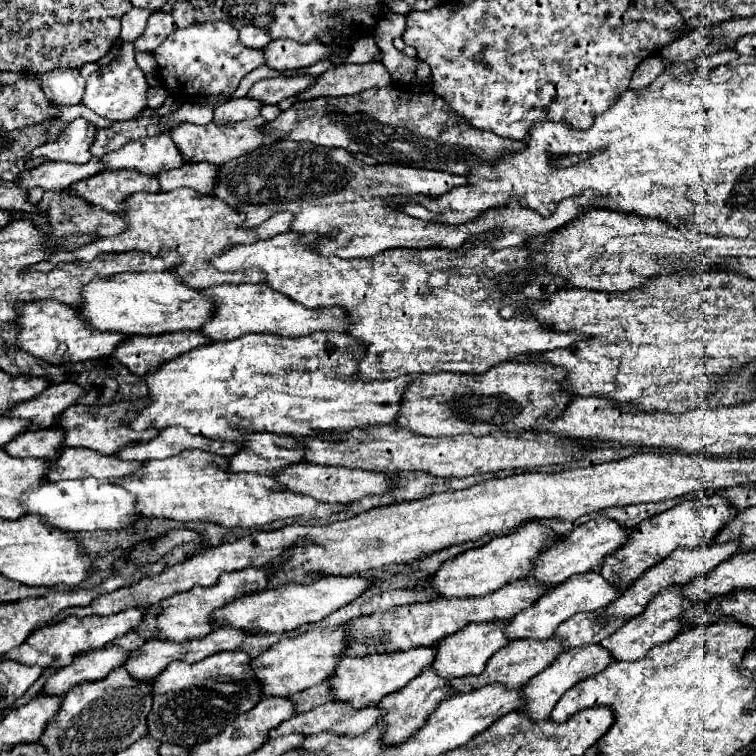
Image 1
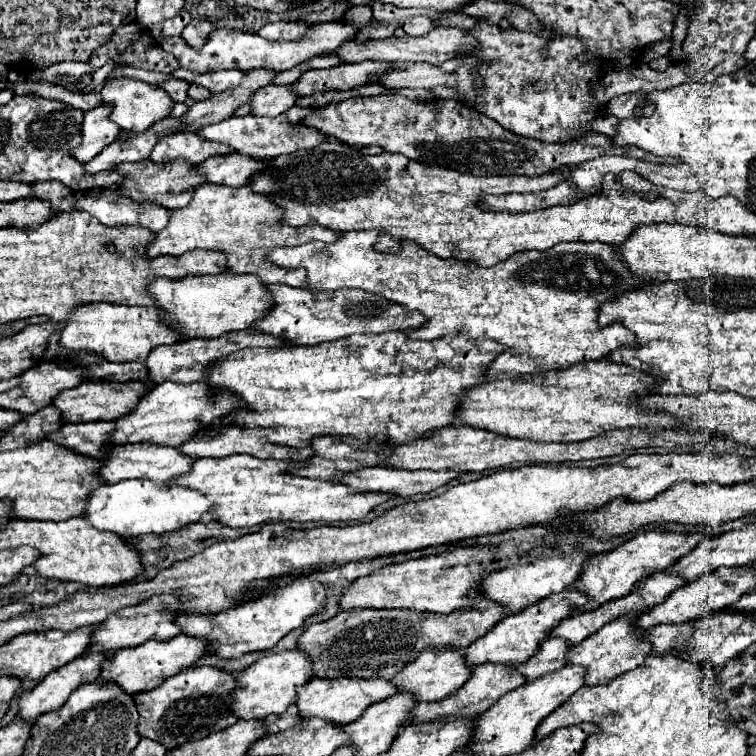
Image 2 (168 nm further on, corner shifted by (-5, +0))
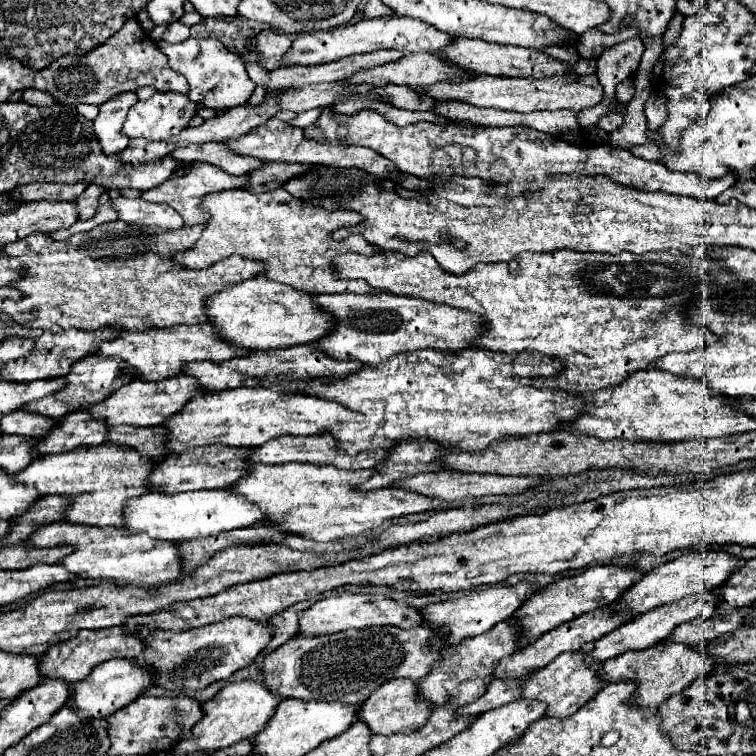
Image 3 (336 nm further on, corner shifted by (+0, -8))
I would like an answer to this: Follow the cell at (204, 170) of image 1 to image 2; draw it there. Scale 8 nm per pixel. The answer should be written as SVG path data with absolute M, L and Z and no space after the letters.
M225 154L213 156L199 164L199 172L207 174L207 182L239 188L249 184L249 176L253 176L253 172L265 172L265 164L267 160L253 160L251 156L241 154Z

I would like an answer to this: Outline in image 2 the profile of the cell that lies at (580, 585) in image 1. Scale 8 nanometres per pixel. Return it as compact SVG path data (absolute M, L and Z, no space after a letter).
M563 590L559 594L551 594L519 614L509 614L503 620L499 620L485 636L475 640L467 650L465 650L465 662L473 668L477 664L521 664L527 662L539 648L539 644L549 636L549 632L565 618L569 618L579 606L587 604L587 596L577 592L577 590Z

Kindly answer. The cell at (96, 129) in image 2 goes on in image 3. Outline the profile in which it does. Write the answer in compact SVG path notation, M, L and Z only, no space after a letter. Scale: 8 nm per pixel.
M124 92L100 106L100 114L92 122L92 130L106 156L112 156L112 154L120 152L120 148L128 146L130 140L120 132L120 128L126 120L128 108L136 102L138 102L138 98L134 92Z

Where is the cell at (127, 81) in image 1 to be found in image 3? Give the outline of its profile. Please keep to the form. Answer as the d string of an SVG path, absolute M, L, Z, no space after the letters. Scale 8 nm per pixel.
M156 92L148 100L138 100L122 126L122 134L128 138L148 138L148 140L168 140L168 136L176 136L176 132L184 130L190 118L196 114L196 104L186 94L176 92Z

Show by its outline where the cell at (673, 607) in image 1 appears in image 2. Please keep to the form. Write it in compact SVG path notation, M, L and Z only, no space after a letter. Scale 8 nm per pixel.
M617 618L609 624L605 624L603 628L599 628L599 632L591 634L579 646L575 646L573 652L569 652L569 664L567 666L571 666L571 664L583 666L587 670L585 672L585 684L587 686L595 686L601 680L613 680L617 676L621 676L623 672L629 672L629 670L641 666L643 660L649 656L651 644L647 640L643 640L641 636L643 636L643 632L635 630L631 626L631 620Z

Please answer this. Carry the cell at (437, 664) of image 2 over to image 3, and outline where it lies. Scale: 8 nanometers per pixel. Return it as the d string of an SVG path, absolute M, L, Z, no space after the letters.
M396 678L388 684L382 684L372 696L358 708L358 720L366 722L374 734L396 734L396 732L412 732L428 720L432 714L434 704L424 700L418 694L418 684L408 678Z

